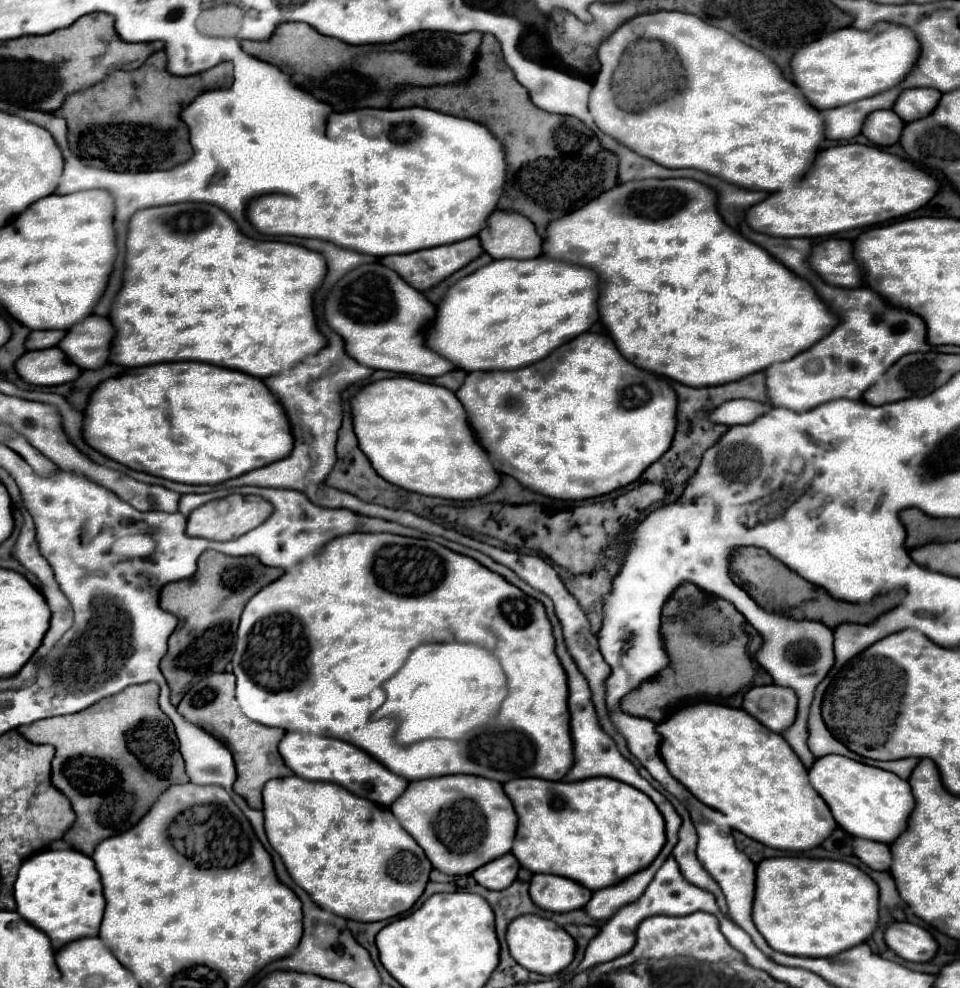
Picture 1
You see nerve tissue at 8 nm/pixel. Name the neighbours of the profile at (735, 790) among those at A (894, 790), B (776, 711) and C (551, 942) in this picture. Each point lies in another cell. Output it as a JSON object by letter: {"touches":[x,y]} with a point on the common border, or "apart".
{"A":{"touches":[822,798]},"B":{"touches":[760,722]},"C":"apart"}

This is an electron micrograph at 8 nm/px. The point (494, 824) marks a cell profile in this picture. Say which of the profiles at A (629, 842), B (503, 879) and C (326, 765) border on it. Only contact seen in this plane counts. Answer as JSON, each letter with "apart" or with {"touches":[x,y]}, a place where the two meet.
{"A":{"touches":[515,812]},"B":{"touches":[489,861]},"C":{"touches":[399,795]}}

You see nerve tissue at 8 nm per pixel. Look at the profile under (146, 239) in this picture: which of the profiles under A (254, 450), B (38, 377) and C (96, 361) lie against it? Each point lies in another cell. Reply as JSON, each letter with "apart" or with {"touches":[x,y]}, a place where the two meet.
{"A":{"touches":[234,368]},"B":"apart","C":{"touches":[114,337]}}

